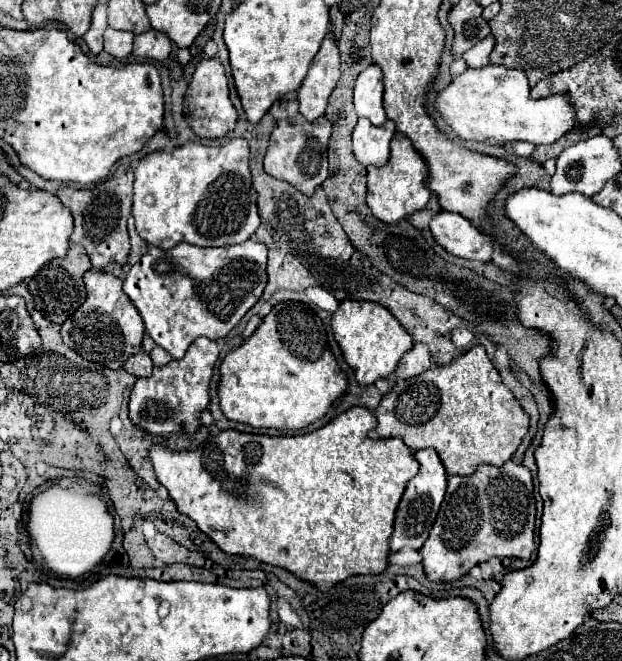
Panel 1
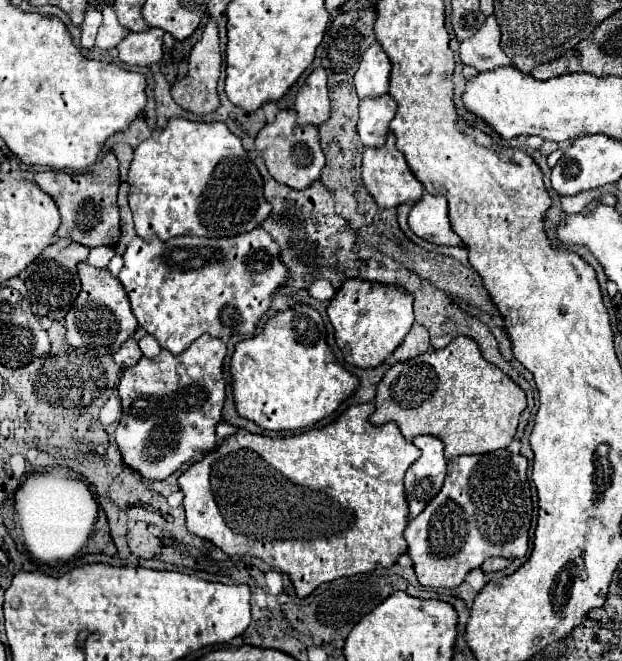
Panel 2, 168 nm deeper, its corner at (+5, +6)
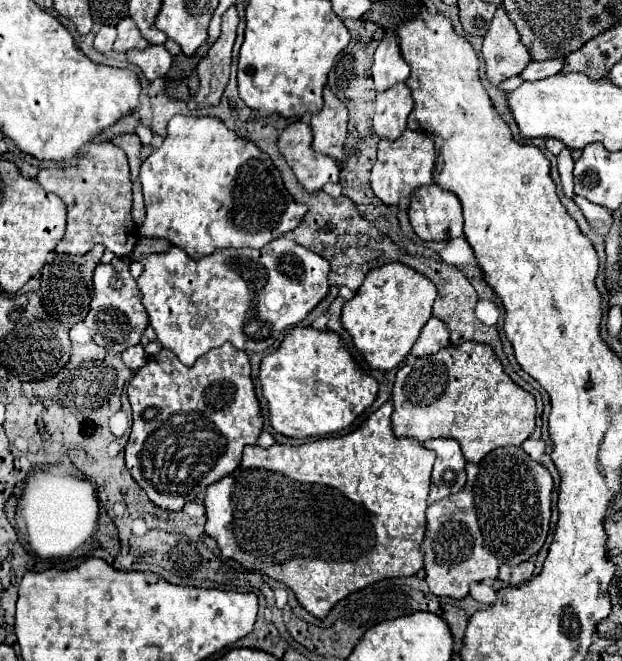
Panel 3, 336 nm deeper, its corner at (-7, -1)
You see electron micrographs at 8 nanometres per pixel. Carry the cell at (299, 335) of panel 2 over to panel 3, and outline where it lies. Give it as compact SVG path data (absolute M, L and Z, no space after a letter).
M292 329L282 345L262 359L260 383L270 409L270 425L288 437L324 437L354 423L376 399L378 381L364 373L334 331Z

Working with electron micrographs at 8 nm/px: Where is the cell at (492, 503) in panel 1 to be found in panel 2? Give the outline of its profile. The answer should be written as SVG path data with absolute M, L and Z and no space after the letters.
M496 450L478 456L456 456L448 460L448 474L444 480L444 488L438 496L416 516L410 520L404 538L410 540L410 558L414 562L414 570L418 582L422 586L434 588L456 588L464 582L464 576L480 568L486 558L502 556L508 560L522 558L528 552L528 528L532 520L532 498L530 498L530 484L526 478L528 462L522 454L510 454L508 450Z

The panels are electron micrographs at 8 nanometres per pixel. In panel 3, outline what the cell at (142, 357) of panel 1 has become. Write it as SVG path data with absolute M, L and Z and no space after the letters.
M134 345L134 347L128 347L128 351L122 353L122 361L126 367L130 369L140 369L144 367L144 363L148 361L148 355L144 353L144 347L142 345Z

